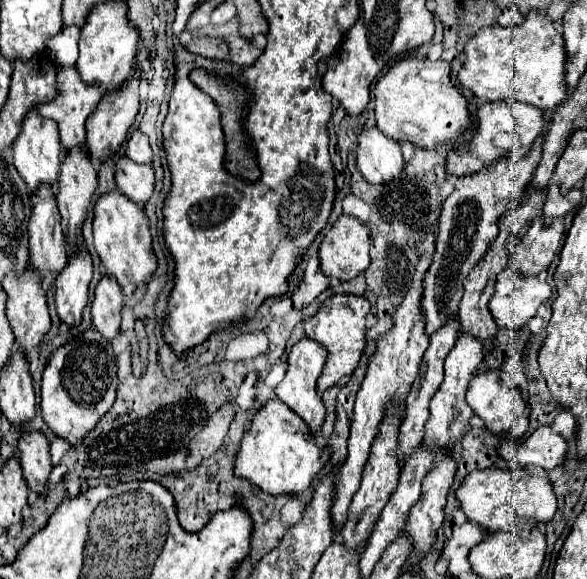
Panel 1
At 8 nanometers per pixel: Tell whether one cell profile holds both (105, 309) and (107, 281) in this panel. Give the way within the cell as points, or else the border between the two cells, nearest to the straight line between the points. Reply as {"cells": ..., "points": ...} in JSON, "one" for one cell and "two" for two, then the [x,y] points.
{"cells":"one","points":[[104,302]]}

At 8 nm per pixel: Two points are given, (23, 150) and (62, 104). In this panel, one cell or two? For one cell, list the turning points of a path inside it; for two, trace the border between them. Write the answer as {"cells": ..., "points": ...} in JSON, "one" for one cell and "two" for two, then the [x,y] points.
{"cells":"two","points":[[37,107],[38,114],[42,118],[53,120],[57,124],[59,139],[64,153]]}

